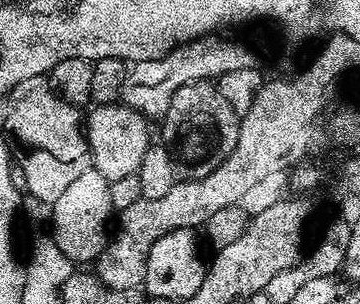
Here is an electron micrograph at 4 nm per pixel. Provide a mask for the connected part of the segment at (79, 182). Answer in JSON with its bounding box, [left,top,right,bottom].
[49,166,113,262]

